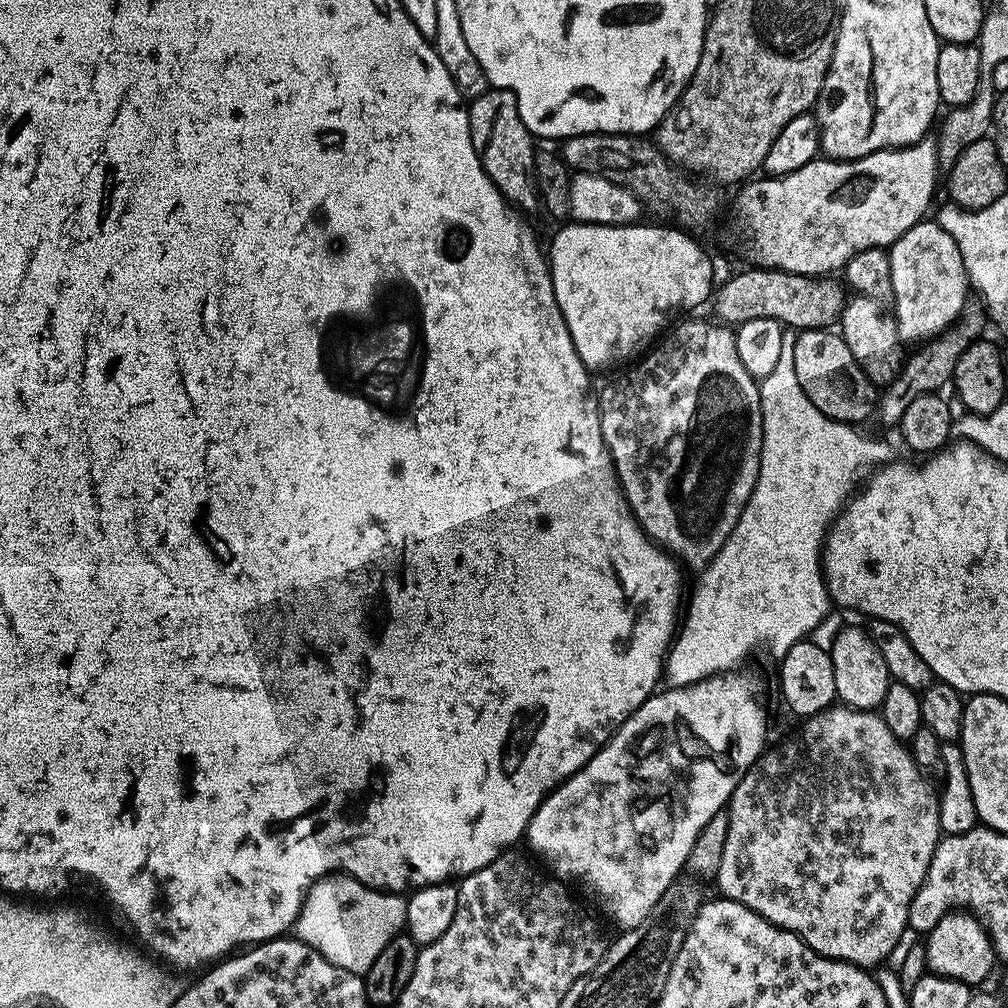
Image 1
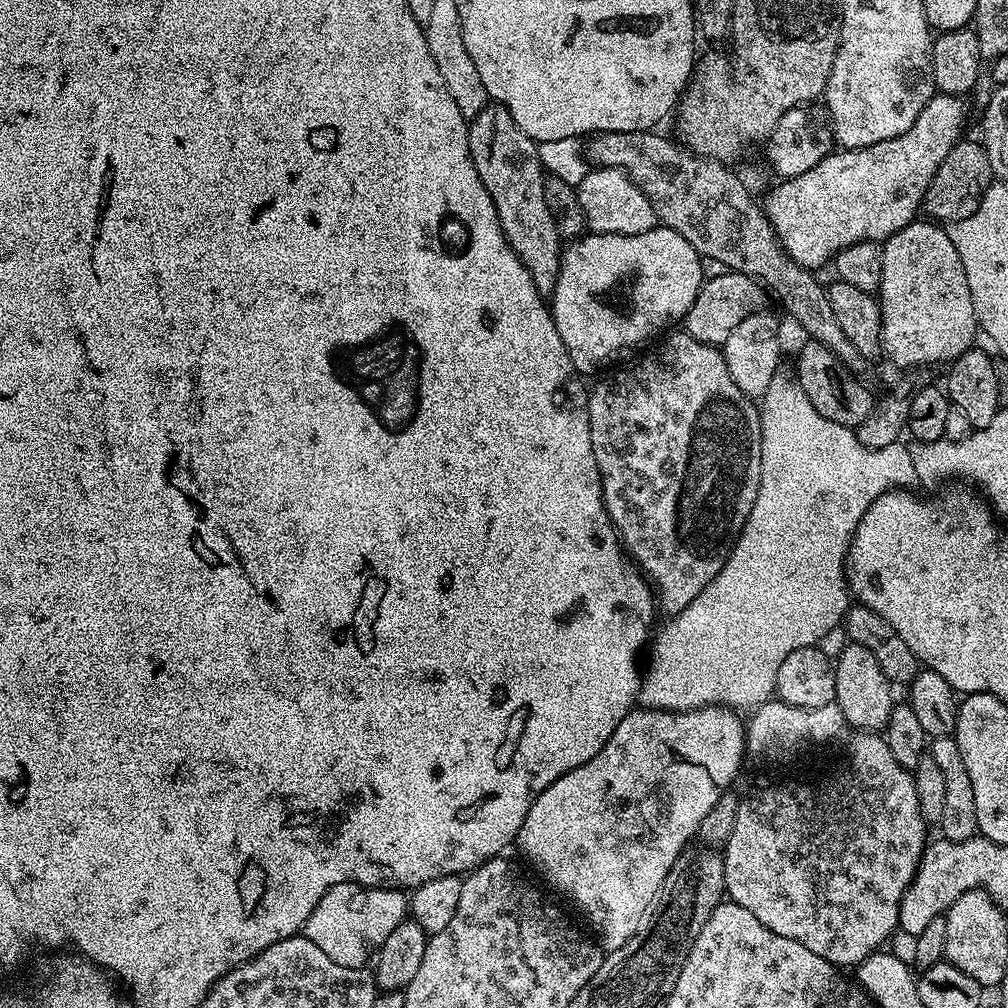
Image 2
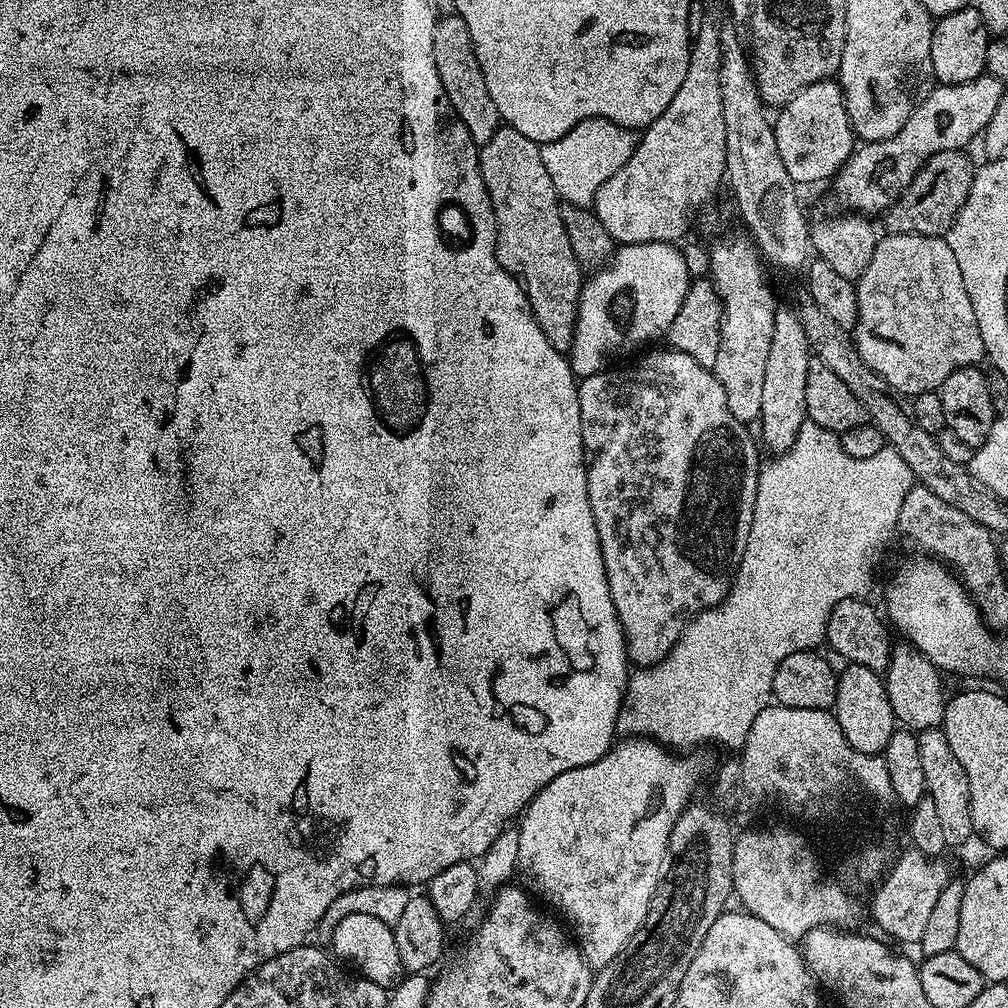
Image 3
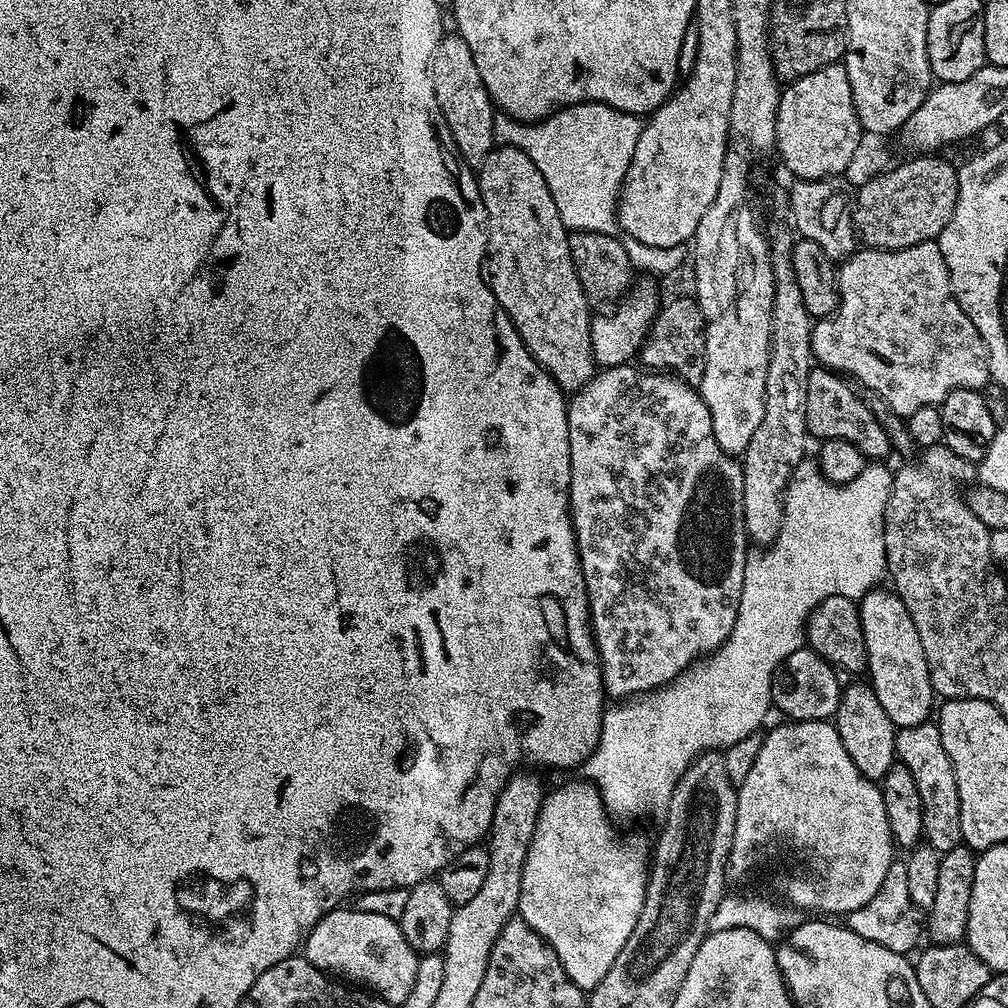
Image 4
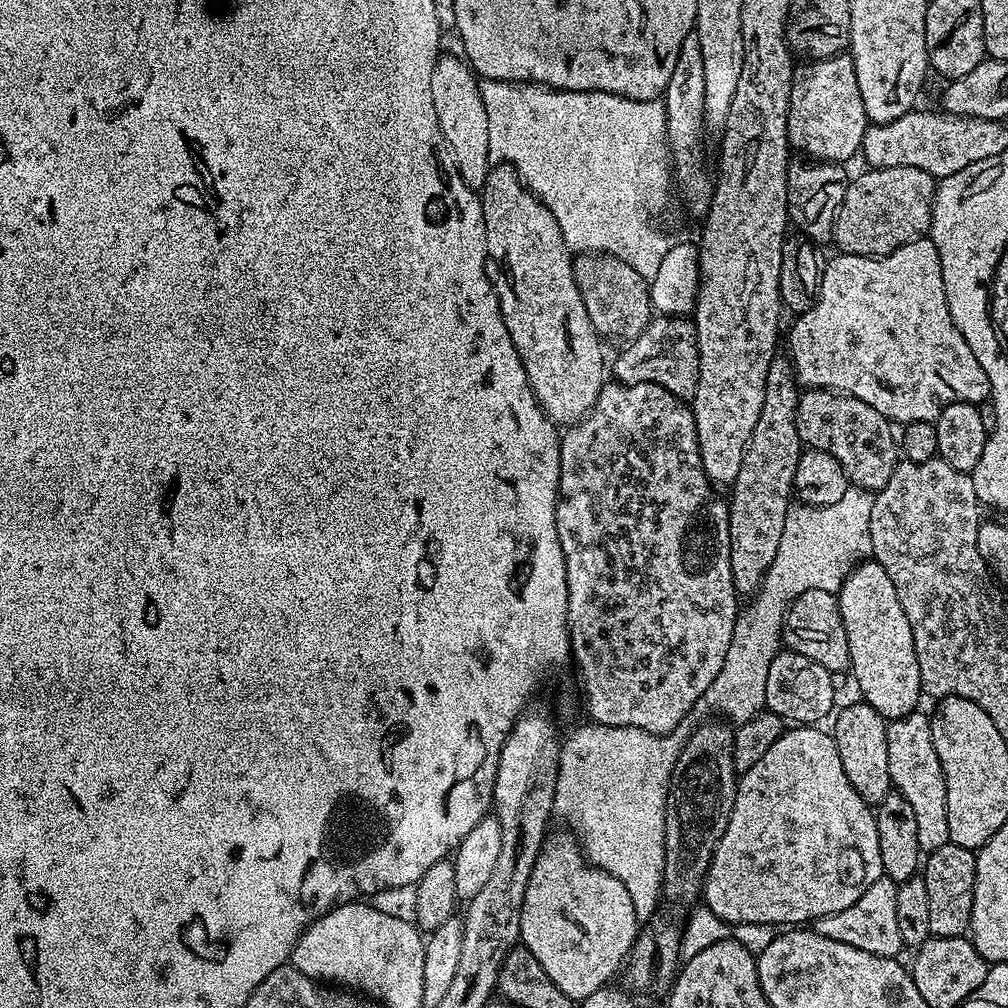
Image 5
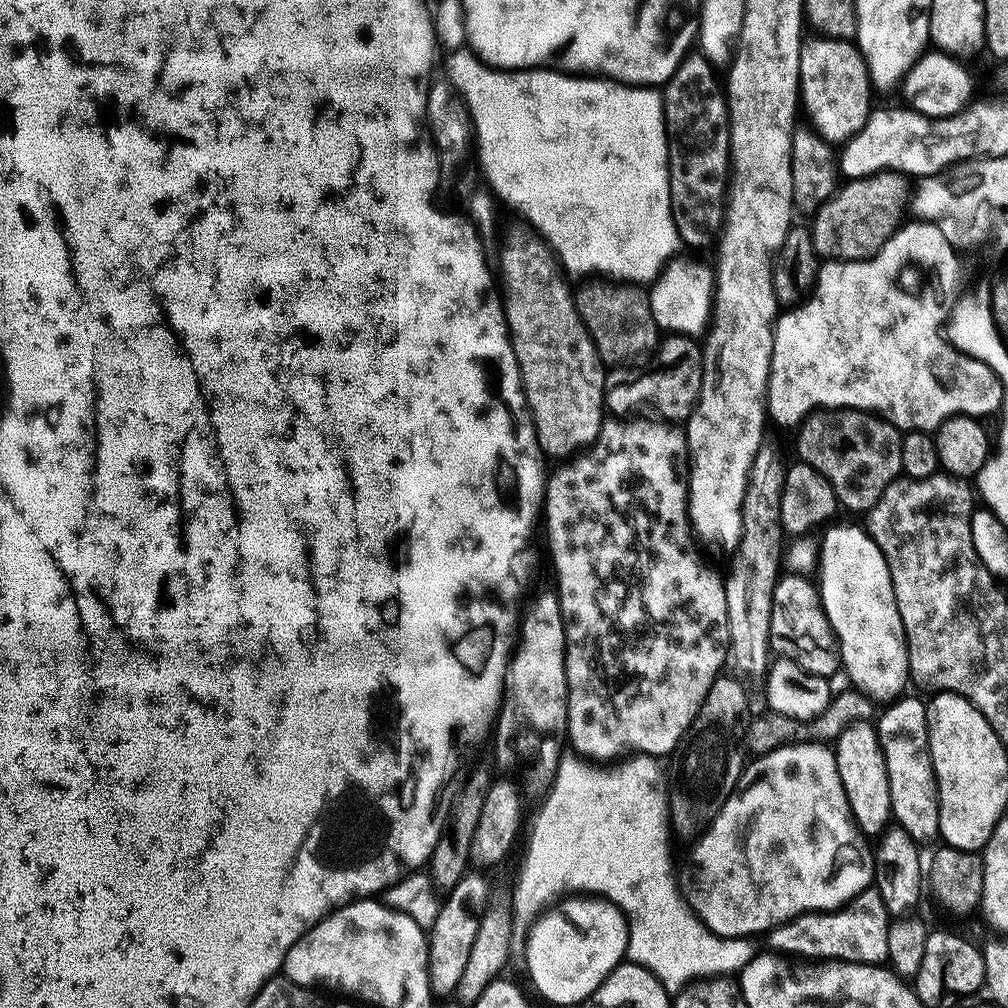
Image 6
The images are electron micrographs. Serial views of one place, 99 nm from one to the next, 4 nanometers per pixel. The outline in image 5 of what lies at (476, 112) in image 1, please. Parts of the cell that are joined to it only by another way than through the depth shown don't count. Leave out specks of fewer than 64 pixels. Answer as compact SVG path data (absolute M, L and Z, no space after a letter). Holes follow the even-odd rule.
M493 163L478 195L484 215L486 271L496 291L500 313L514 342L514 350L518 350L522 358L532 393L553 424L575 424L592 409L605 386L606 360L604 364L604 348L600 345L603 344L602 337L594 330L594 322L590 322L590 314L586 314L582 294L578 294L578 286L574 282L573 253L562 238L562 230L558 230L558 222L554 222L554 214L550 214L548 207L529 190L511 164Z

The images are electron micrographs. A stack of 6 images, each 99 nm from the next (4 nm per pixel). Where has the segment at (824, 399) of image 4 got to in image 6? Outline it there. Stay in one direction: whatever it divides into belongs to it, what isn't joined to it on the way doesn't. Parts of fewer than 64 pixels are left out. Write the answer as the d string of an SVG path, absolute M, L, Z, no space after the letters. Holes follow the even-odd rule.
M822 408L809 412L800 421L796 434L796 452L800 455L797 457L827 477L834 486L837 501L852 512L867 513L876 505L876 500L882 498L886 486L890 486L901 475L902 432L883 416L862 412L858 408Z

